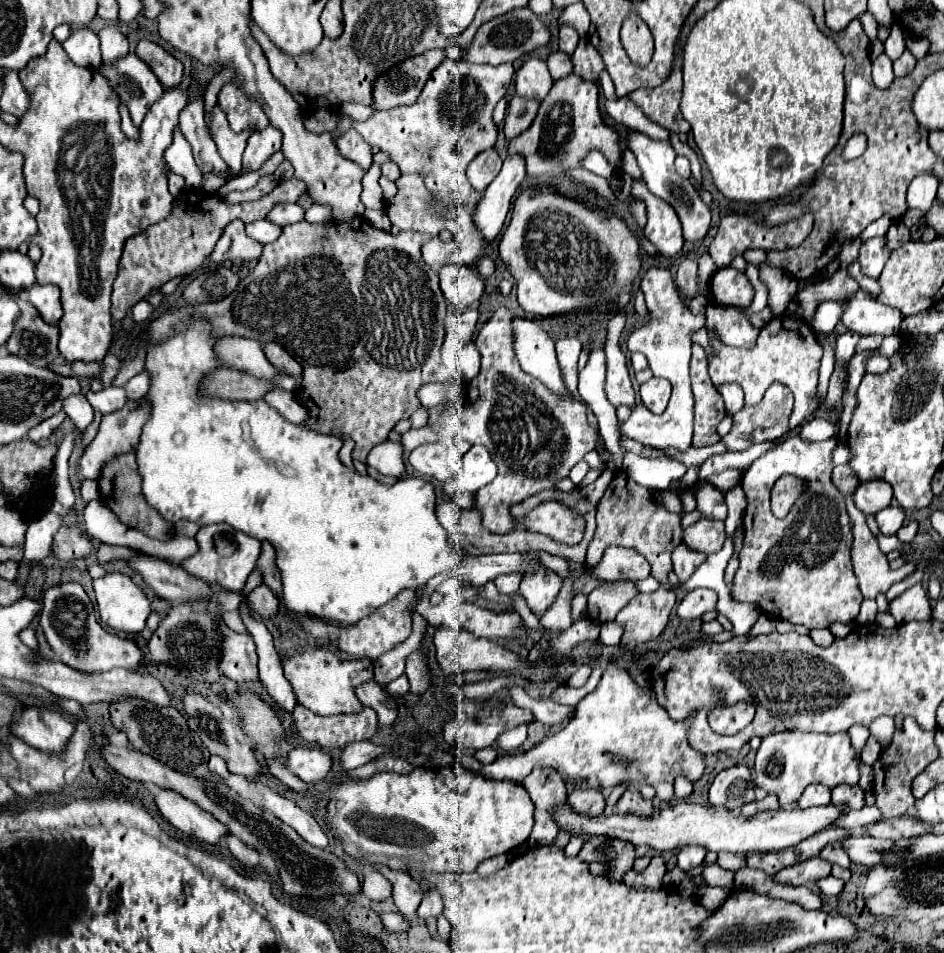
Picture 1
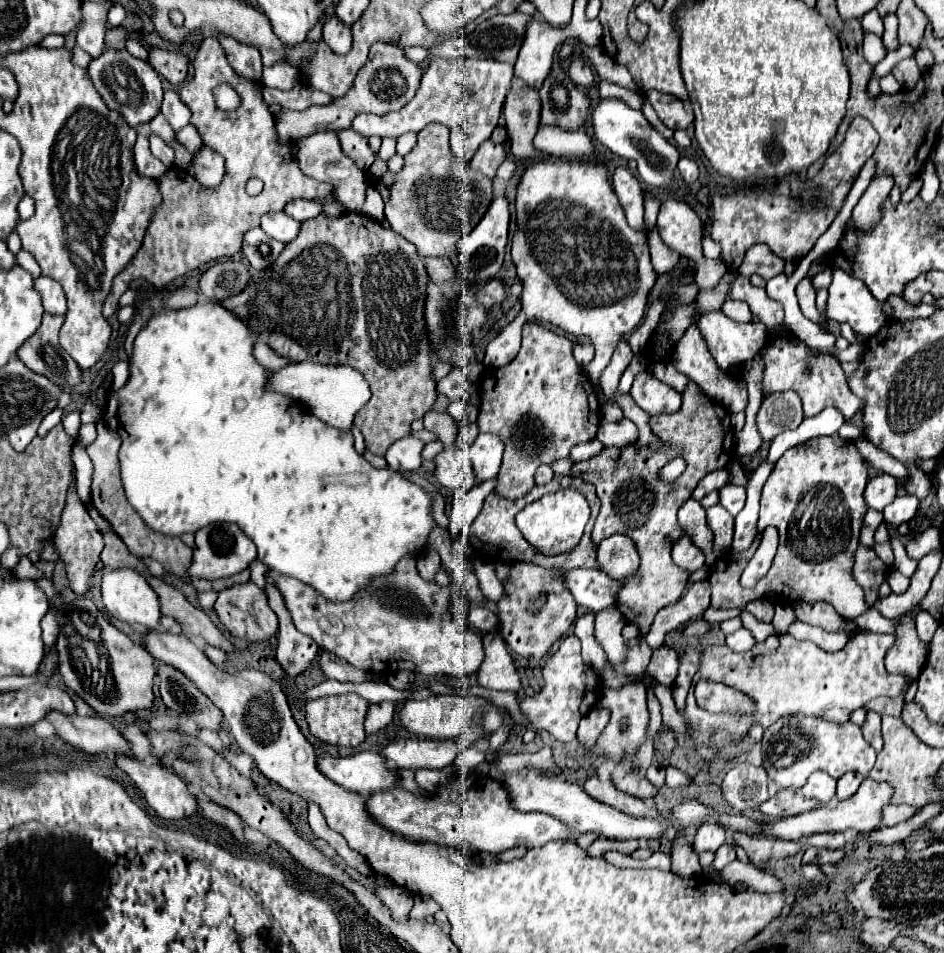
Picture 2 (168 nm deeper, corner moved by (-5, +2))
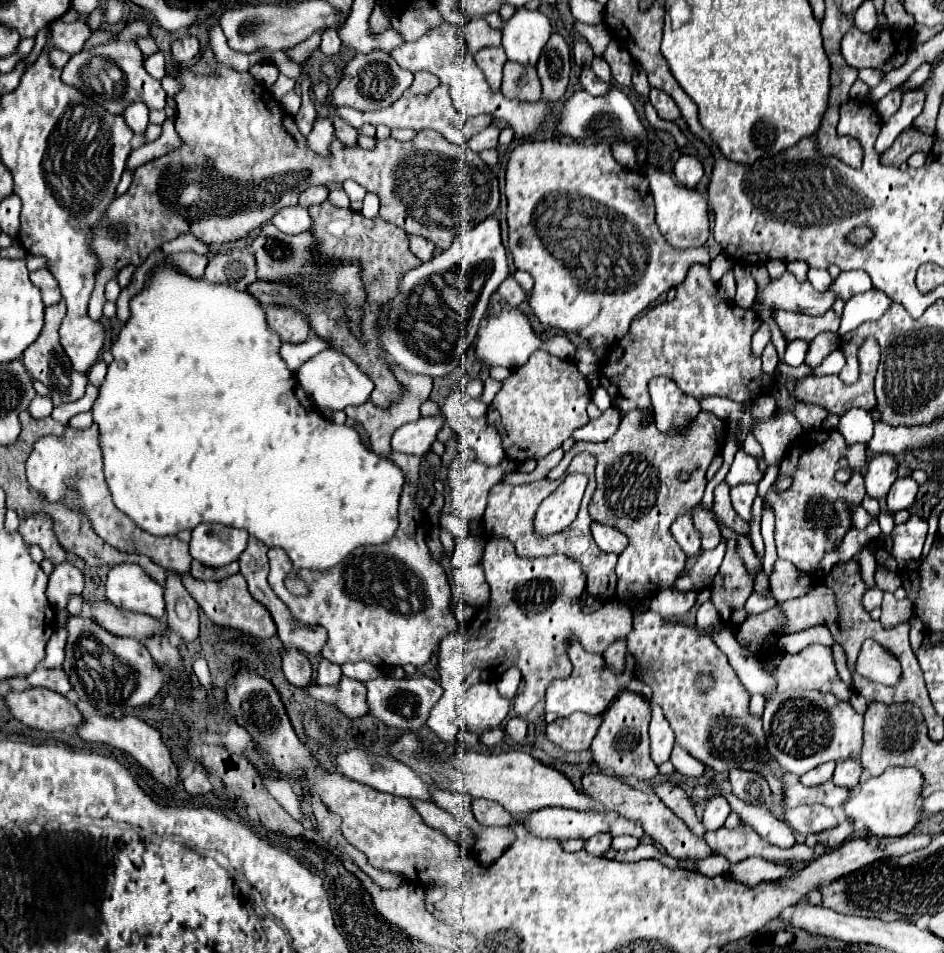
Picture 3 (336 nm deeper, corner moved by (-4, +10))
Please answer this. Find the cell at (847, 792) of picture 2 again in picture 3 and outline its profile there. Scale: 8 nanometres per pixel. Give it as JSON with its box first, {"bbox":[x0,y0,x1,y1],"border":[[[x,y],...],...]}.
{"bbox":[832,760,862,790],"border":[[[842,760],[836,764],[832,780],[848,790],[854,790],[860,782],[860,774],[862,774],[862,764],[858,760]]]}

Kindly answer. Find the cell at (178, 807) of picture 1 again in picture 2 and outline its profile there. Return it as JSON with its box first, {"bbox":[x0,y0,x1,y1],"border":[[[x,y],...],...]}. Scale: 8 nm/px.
{"bbox":[115,754,199,820],"border":[[[117,754],[115,756],[115,764],[129,774],[129,778],[137,784],[137,788],[143,792],[147,804],[165,820],[181,820],[181,818],[187,818],[191,814],[195,814],[199,810],[197,806],[197,800],[193,798],[193,794],[189,792],[187,788],[187,782],[181,780],[175,772],[171,770],[165,770],[163,766],[159,764],[151,764],[147,766],[143,760],[137,760],[135,756],[125,756],[125,754]]]}

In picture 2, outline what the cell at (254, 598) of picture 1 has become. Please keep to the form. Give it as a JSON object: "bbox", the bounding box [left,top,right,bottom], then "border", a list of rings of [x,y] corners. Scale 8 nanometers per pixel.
{"bbox":[213,582,279,642],"border":[[[245,582],[245,584],[237,584],[237,586],[231,586],[223,592],[219,592],[219,598],[213,606],[213,610],[217,612],[221,624],[225,626],[225,630],[231,632],[231,636],[235,638],[243,638],[247,642],[267,642],[271,636],[277,634],[279,630],[279,624],[277,624],[277,616],[275,612],[269,608],[267,604],[267,596],[265,592],[255,586],[253,582]]]}

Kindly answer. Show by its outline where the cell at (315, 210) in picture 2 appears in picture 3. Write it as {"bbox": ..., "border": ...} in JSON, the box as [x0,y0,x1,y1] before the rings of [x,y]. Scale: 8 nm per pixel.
{"bbox":[298,186,328,208],"border":[[[312,186],[300,196],[298,204],[304,206],[304,208],[310,208],[310,204],[322,204],[326,198],[328,198],[328,188],[326,186]]]}

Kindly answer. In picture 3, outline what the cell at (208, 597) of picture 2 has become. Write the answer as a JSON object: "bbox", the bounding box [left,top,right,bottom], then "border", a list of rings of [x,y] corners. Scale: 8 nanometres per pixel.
{"bbox":[26,424,192,574],"border":[[[96,424],[86,430],[66,428],[62,438],[44,436],[34,444],[34,450],[26,462],[26,476],[32,488],[42,492],[50,502],[64,502],[68,506],[82,508],[94,524],[96,534],[106,540],[110,546],[124,552],[138,552],[148,556],[158,566],[166,566],[168,570],[178,570],[182,574],[190,574],[192,556],[188,552],[188,544],[178,540],[176,536],[152,536],[132,524],[124,512],[120,512],[112,504],[112,494],[108,492],[108,484],[104,484],[104,464],[100,452],[100,436]]]}

